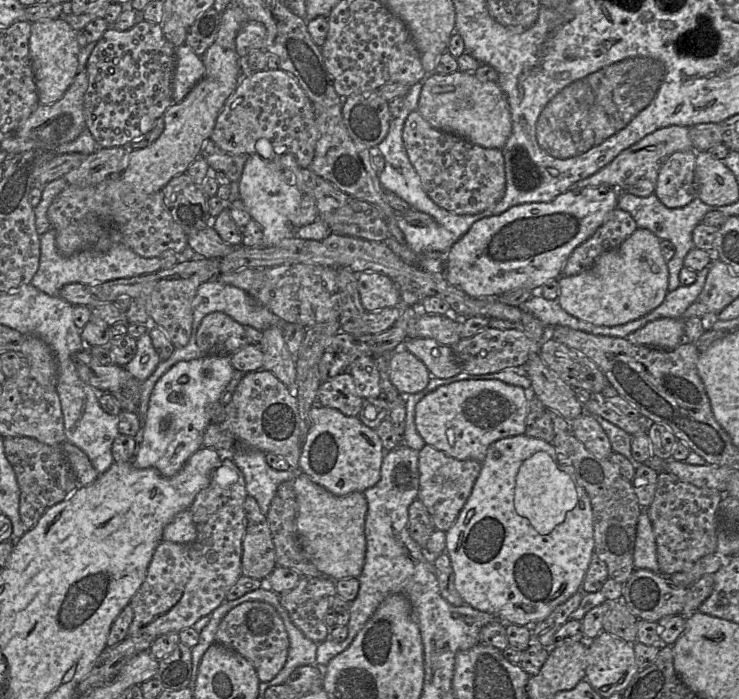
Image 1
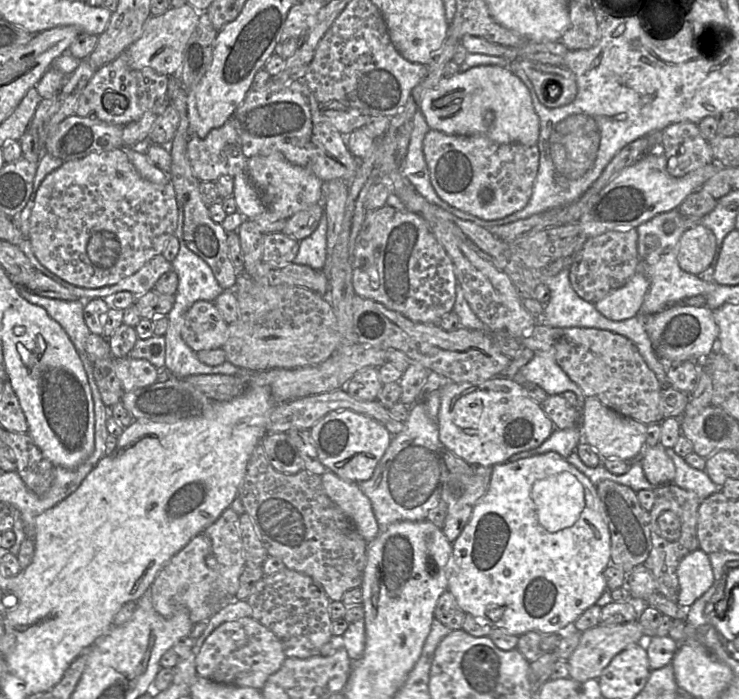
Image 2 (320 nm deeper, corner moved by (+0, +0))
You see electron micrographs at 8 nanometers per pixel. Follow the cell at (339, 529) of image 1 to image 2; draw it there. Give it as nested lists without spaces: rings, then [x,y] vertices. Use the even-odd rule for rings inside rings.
[[[332,471],[321,475],[327,496],[349,517],[367,543],[380,533],[370,500],[362,493],[358,483],[346,481]]]

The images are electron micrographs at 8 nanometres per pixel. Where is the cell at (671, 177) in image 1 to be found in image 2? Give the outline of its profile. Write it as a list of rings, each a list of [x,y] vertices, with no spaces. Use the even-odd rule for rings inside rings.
[[[690,121],[673,123],[662,130],[660,152],[666,159],[668,173],[674,177],[682,177],[714,160],[712,150],[701,135],[698,125]]]

